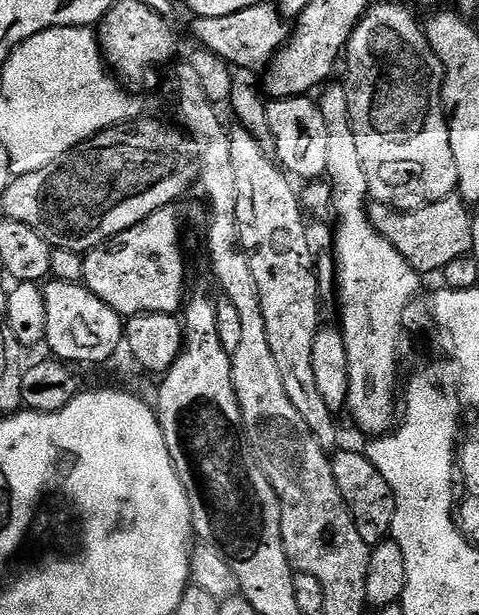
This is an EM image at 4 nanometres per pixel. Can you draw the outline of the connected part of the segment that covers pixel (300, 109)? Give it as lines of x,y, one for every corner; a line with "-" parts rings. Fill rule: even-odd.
310,97
276,99
267,106
266,111
267,123
270,126
271,137
274,139
273,154
282,170
293,176
295,180
321,180
325,176
328,165
326,159
328,129
324,125
324,113
320,113
317,102

